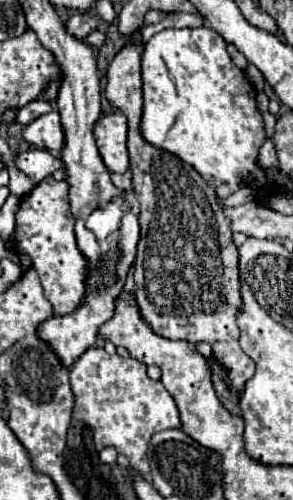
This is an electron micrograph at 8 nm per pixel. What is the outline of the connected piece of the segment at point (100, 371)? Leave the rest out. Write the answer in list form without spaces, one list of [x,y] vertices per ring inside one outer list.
[[[90,347],[86,353],[80,355],[78,363],[72,365],[70,369],[70,385],[76,397],[74,405],[74,417],[82,419],[94,433],[94,445],[96,451],[102,451],[106,447],[114,447],[118,453],[126,455],[130,461],[130,467],[150,479],[150,463],[148,463],[148,443],[154,433],[162,429],[178,429],[180,427],[180,417],[178,417],[178,407],[172,399],[172,395],[164,389],[160,381],[152,381],[146,375],[146,365],[140,363],[134,357],[120,357],[120,355],[110,355],[104,349]]]

